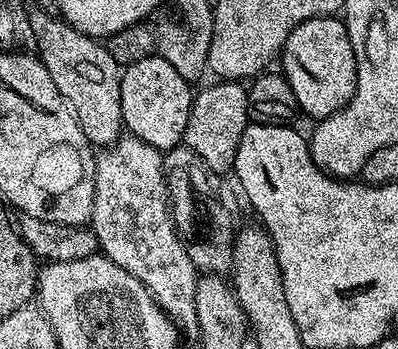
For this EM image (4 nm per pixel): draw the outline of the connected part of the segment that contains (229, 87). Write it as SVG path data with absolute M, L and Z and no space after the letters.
M222 79L214 84L218 85L210 85L207 89L194 93L184 145L185 148L196 151L196 155L200 155L200 159L204 159L212 171L226 175L233 170L240 139L252 121L250 94L245 84L234 79Z

